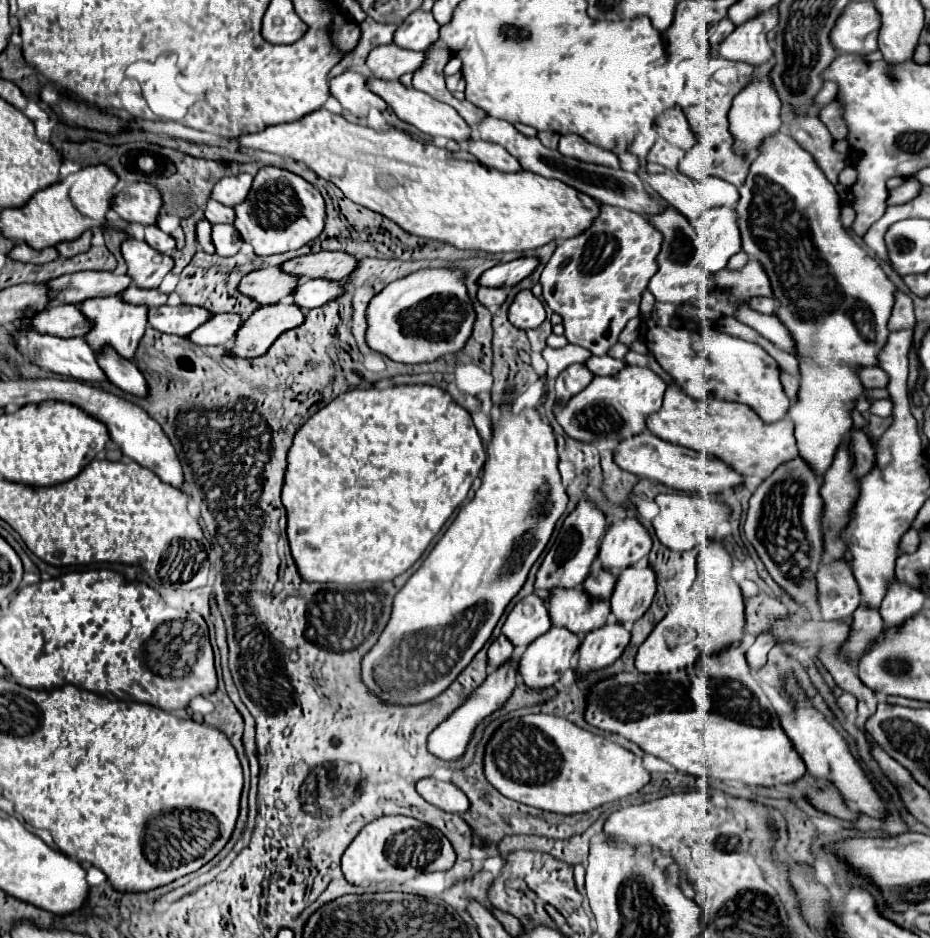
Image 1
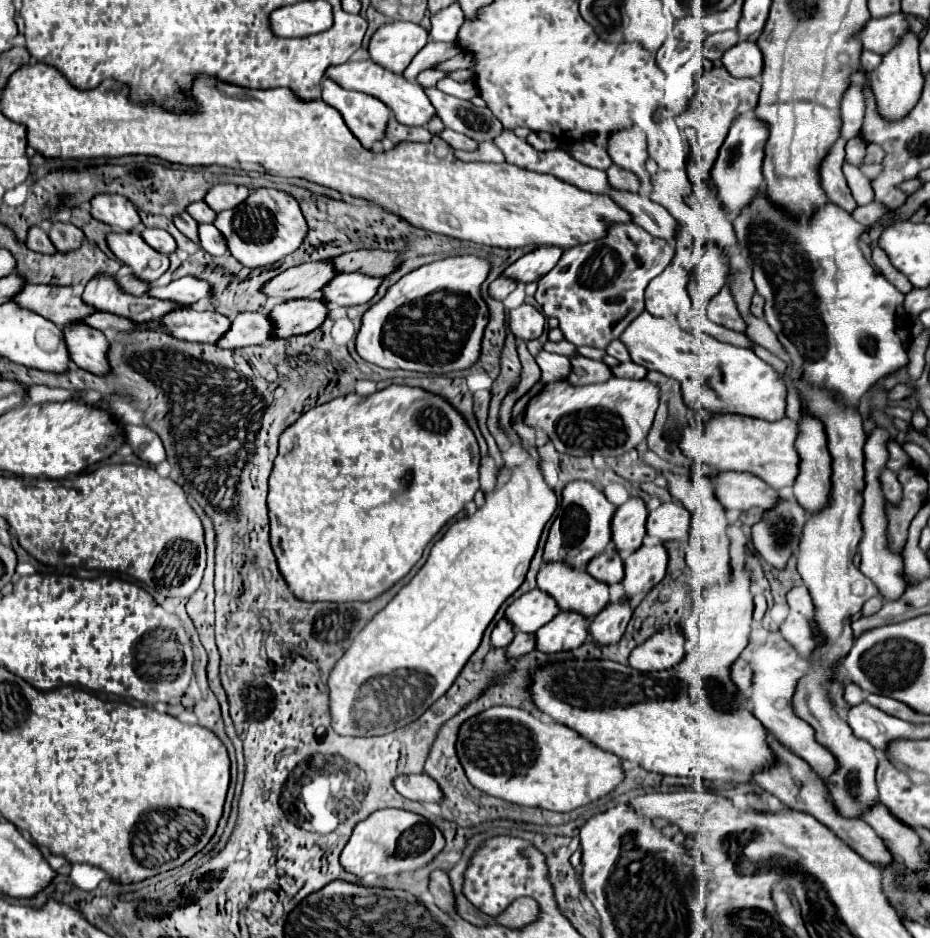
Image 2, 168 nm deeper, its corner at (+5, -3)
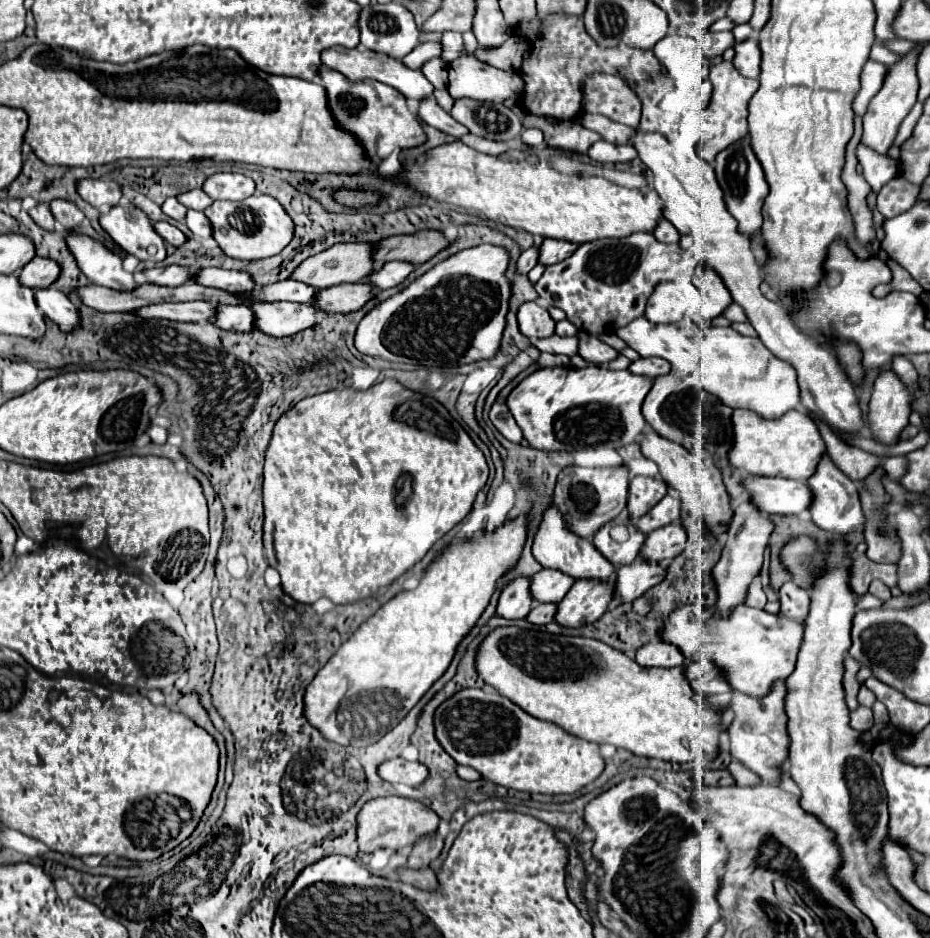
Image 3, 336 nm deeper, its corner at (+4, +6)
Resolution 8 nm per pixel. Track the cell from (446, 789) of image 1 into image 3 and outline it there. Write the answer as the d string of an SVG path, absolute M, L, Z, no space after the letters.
M401 757L383 761L379 765L377 773L379 773L379 777L383 781L389 781L389 783L405 783L409 787L417 787L429 775L427 767L421 765L419 761L405 761Z

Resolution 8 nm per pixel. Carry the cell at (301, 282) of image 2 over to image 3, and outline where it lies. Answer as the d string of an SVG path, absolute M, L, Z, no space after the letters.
M337 243L309 259L305 259L297 271L291 275L295 281L303 281L307 285L313 285L315 289L327 289L341 283L357 283L365 281L375 271L375 259L373 259L373 243Z

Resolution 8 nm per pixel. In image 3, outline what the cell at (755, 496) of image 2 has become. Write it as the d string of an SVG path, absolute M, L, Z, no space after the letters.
M753 477L743 481L745 491L753 495L753 503L761 507L767 515L799 515L801 511L809 509L813 503L813 491L807 483L803 481L793 481L793 479L783 479L783 477Z

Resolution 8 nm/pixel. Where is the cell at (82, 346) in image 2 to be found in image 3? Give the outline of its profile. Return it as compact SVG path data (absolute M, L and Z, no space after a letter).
M37 289L35 301L37 307L49 319L53 319L61 331L71 331L73 327L77 327L77 307L65 293L57 289Z

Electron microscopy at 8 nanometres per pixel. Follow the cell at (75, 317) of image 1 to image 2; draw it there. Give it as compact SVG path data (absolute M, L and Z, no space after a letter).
M94 312L94 314L86 316L84 320L80 320L80 324L86 324L86 326L96 328L100 332L108 332L108 330L136 330L138 328L130 320L124 320L120 316L112 316L112 314L106 314L106 312Z

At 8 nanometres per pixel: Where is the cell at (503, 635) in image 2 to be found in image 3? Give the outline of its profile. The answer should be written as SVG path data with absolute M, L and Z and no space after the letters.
M517 577L509 581L499 595L497 613L505 619L527 617L533 605L533 595L529 587L531 587L531 577Z

